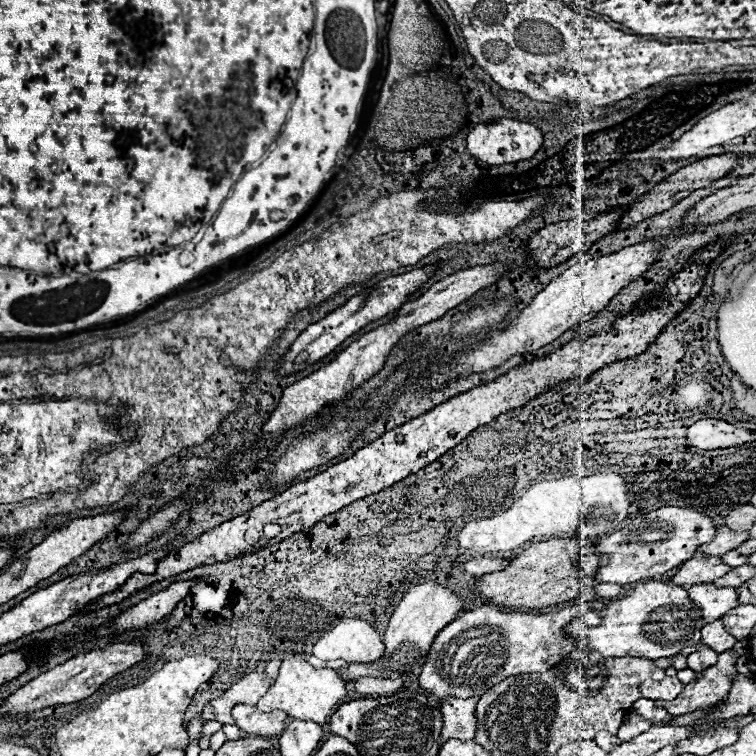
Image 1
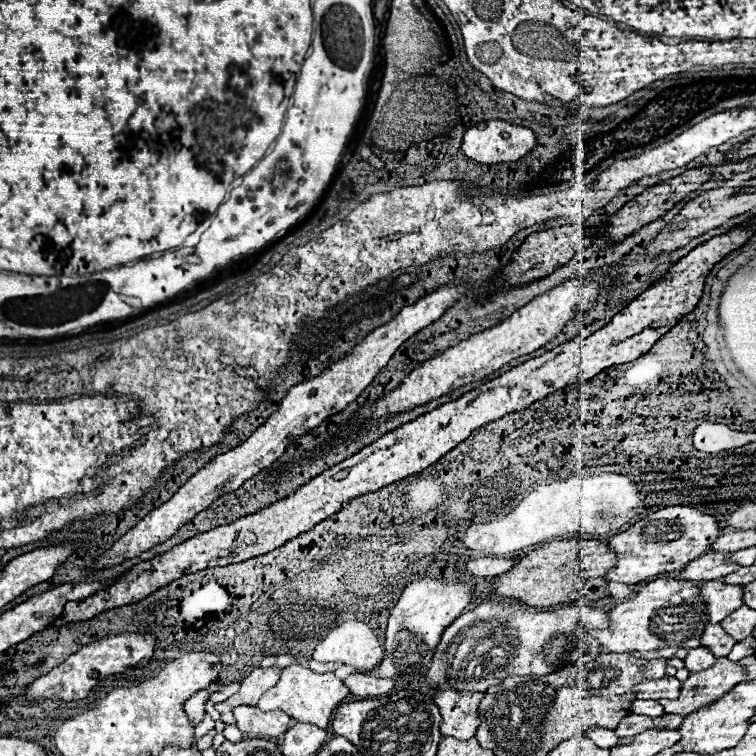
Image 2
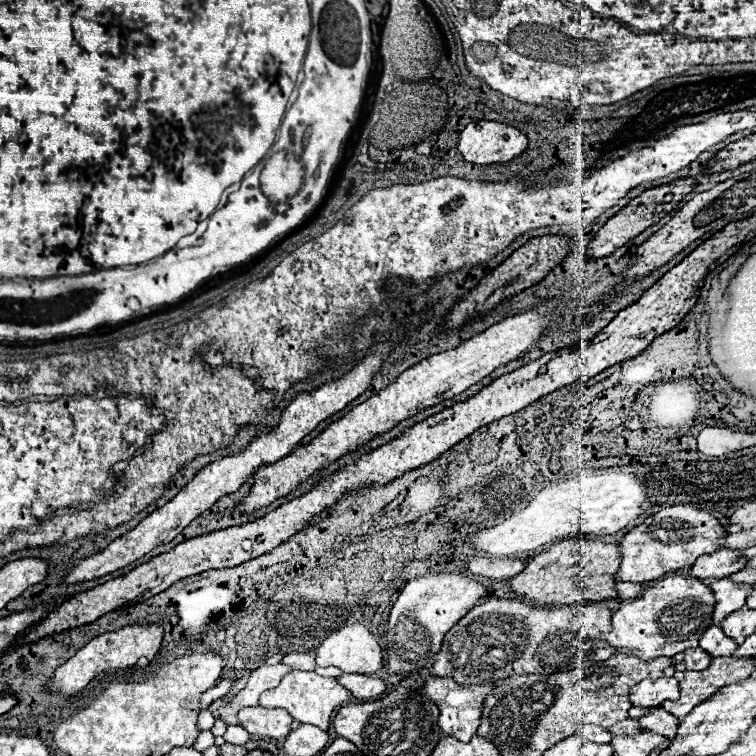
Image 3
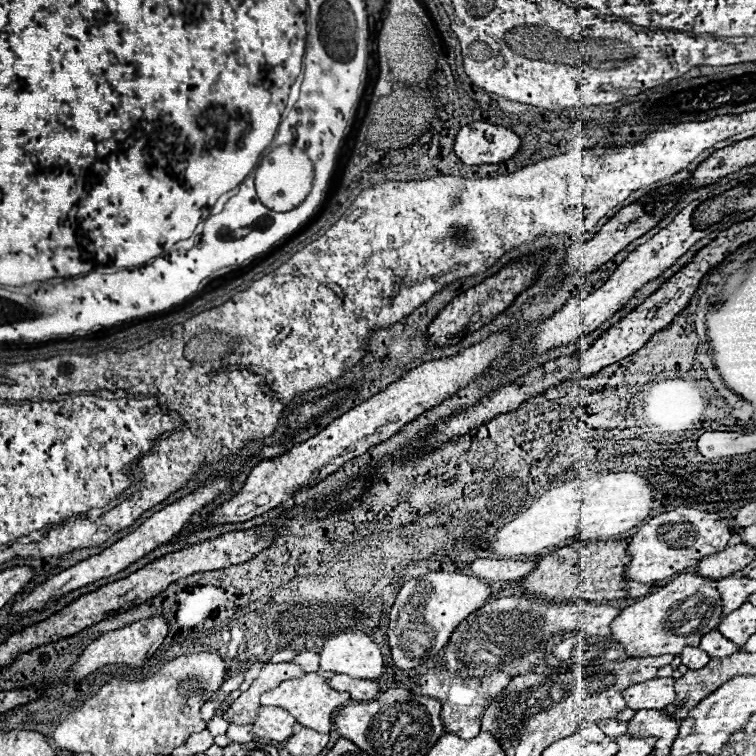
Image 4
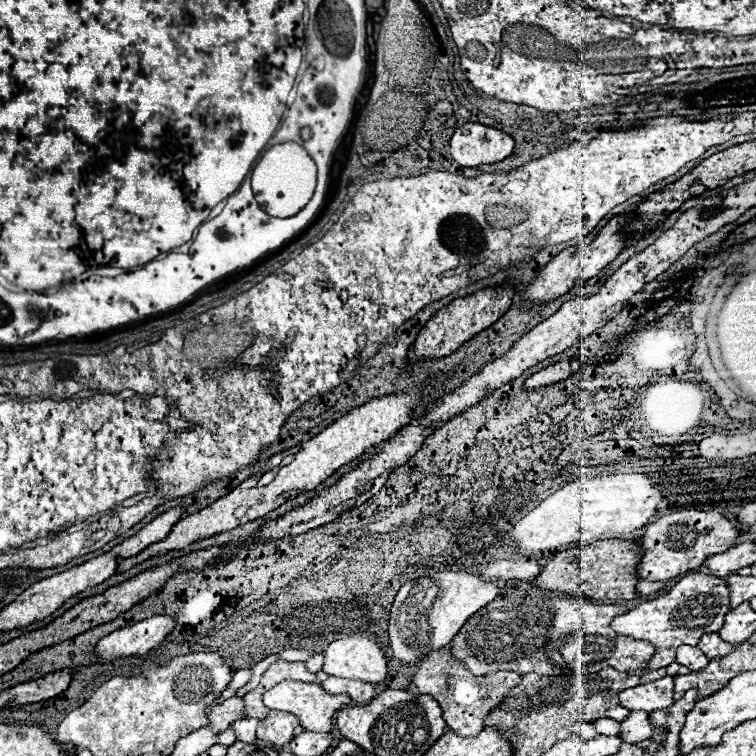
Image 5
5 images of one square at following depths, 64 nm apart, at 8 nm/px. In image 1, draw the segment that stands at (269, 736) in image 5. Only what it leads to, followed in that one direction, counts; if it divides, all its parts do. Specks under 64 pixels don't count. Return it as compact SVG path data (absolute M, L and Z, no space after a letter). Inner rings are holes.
M246 704L234 706L232 716L236 718L236 726L240 730L256 736L280 736L280 732L290 720L288 714L282 710L260 712L256 706L246 706Z

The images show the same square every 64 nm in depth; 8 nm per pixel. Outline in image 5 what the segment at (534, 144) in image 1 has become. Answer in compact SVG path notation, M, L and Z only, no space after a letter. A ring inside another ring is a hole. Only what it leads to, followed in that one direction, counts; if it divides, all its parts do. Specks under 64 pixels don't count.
M468 122L460 126L450 140L452 158L466 168L480 164L496 164L508 158L514 150L514 138L502 130Z

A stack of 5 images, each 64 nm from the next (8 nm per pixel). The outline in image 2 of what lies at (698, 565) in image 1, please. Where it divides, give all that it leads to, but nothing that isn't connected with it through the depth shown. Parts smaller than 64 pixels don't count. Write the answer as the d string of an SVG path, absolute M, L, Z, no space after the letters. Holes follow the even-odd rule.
M706 552L692 562L688 562L682 572L678 574L680 580L690 580L690 582L710 582L710 580L720 580L732 572L736 572L740 566L728 562L728 554L720 552Z

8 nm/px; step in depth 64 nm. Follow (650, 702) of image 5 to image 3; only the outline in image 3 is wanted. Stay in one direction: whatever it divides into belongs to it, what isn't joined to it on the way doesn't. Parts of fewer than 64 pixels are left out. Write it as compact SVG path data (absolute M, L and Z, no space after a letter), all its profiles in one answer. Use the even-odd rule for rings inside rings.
M646 678L630 688L630 700L634 706L660 706L664 700L676 700L678 680L676 678Z

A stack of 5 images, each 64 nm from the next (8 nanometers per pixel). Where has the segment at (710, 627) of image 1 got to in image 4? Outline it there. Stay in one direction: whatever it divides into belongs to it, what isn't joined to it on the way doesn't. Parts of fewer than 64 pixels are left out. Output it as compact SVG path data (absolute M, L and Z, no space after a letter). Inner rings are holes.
M710 630L708 634L702 636L700 648L702 648L710 658L726 658L728 654L734 654L740 646L736 646L736 644L730 642L730 640L726 640L718 630Z

